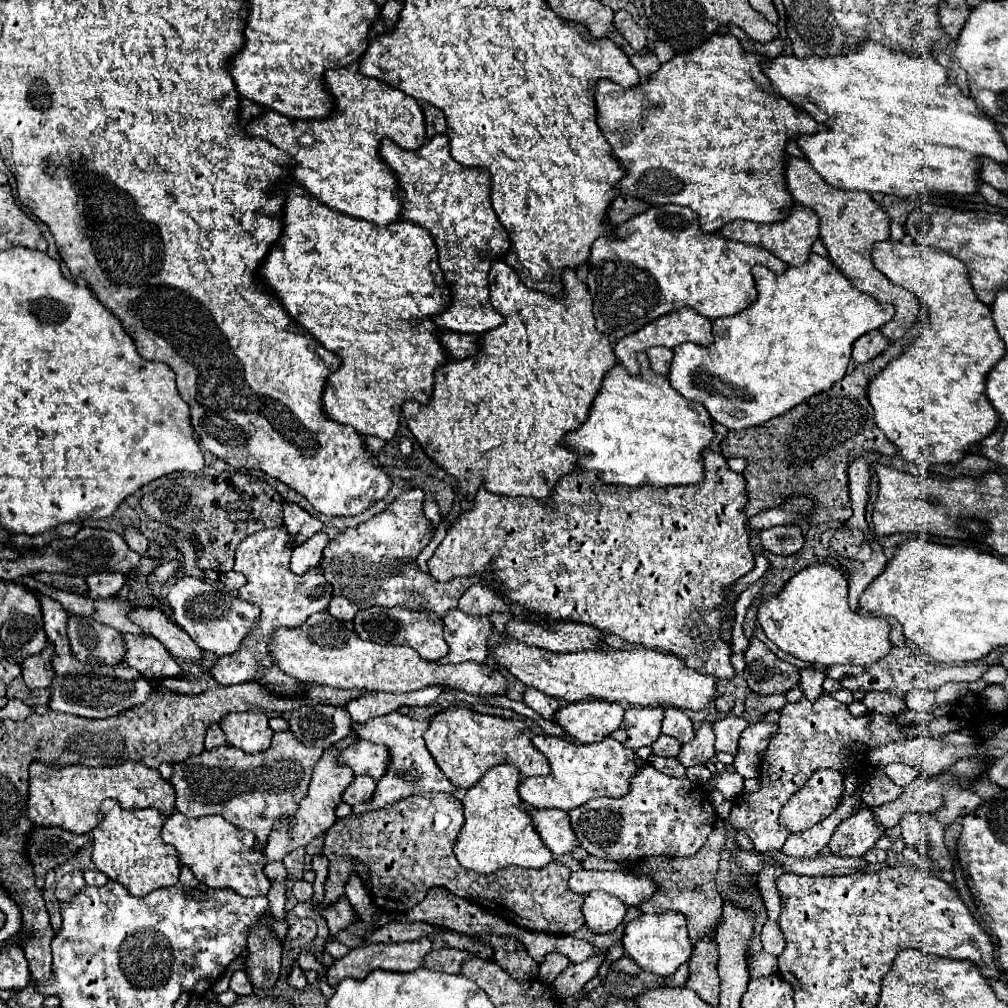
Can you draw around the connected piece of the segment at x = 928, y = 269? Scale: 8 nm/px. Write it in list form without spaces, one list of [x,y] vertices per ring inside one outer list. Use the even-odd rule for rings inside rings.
[[[885,240],[873,244],[871,256],[879,272],[883,272],[893,284],[913,292],[929,308],[929,324],[911,342],[909,350],[893,358],[883,368],[883,372],[879,372],[867,384],[867,396],[875,410],[875,424],[887,434],[887,438],[897,446],[897,450],[907,462],[915,464],[959,462],[965,450],[971,444],[987,438],[999,422],[997,412],[995,408],[991,408],[985,394],[987,372],[995,366],[999,358],[1003,358],[1005,352],[1003,340],[995,332],[991,310],[975,296],[967,276],[967,268],[947,252],[939,252],[931,246],[919,246],[915,242]]]

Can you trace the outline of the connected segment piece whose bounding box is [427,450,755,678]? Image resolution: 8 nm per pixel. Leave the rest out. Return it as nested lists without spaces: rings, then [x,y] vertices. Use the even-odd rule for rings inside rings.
[[[703,452],[703,464],[705,464],[705,476],[699,484],[691,486],[671,486],[671,488],[628,488],[626,486],[606,485],[597,471],[585,472],[585,470],[573,470],[565,474],[557,484],[555,490],[547,500],[535,500],[535,498],[525,498],[525,496],[499,496],[489,492],[485,486],[477,490],[475,502],[471,510],[461,512],[455,522],[449,526],[445,540],[437,546],[435,554],[429,558],[429,574],[439,580],[447,582],[455,576],[467,576],[467,574],[483,574],[487,580],[489,576],[485,574],[485,568],[493,570],[493,580],[499,580],[503,584],[501,592],[507,594],[511,600],[519,602],[521,606],[529,608],[535,614],[543,614],[549,620],[571,620],[571,622],[583,622],[589,626],[597,626],[603,632],[611,632],[621,636],[627,642],[643,644],[645,648],[657,648],[657,650],[667,650],[673,652],[675,656],[683,658],[687,666],[699,672],[713,674],[717,678],[733,678],[735,670],[729,662],[731,656],[731,646],[725,644],[719,636],[721,622],[725,614],[735,616],[733,604],[727,606],[727,610],[717,610],[717,606],[725,606],[723,592],[743,574],[747,574],[753,566],[753,554],[749,550],[749,528],[747,528],[747,516],[743,514],[745,506],[745,478],[743,474],[733,472],[727,466],[727,460],[717,454],[717,452]]]

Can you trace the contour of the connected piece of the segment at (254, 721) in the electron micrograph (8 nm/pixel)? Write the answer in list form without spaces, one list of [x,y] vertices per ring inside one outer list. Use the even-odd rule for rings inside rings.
[[[239,712],[227,714],[219,726],[225,732],[225,738],[231,746],[245,752],[267,750],[271,744],[273,730],[269,728],[267,714],[263,712]]]

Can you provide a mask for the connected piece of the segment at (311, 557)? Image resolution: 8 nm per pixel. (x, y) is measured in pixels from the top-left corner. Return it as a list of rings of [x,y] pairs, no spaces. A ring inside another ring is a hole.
[[[317,532],[315,536],[311,536],[309,540],[305,540],[303,544],[299,544],[297,548],[293,548],[293,556],[291,556],[291,570],[295,574],[303,574],[307,572],[311,566],[319,564],[323,558],[323,548],[327,546],[329,536],[325,532]]]

